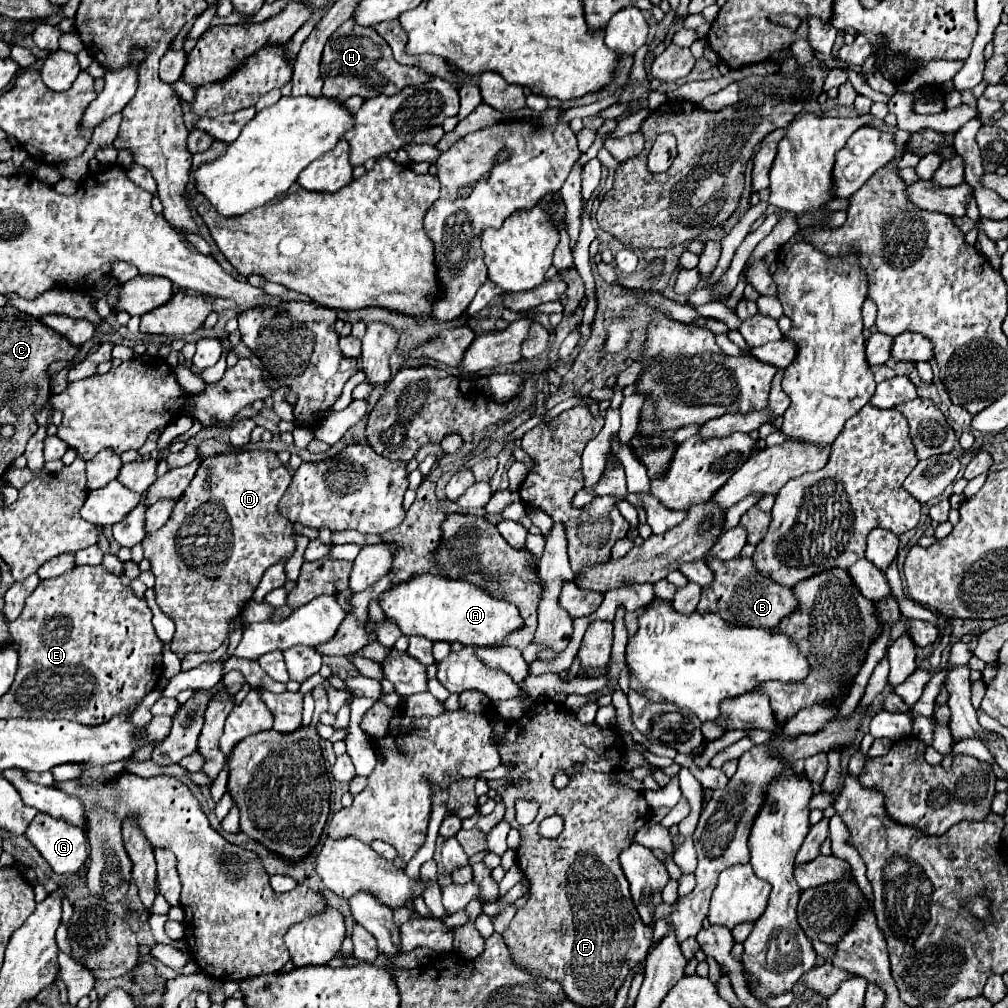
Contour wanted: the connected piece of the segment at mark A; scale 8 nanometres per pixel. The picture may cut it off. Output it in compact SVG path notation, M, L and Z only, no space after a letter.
M416 574L406 582L394 582L392 588L380 594L380 608L404 636L462 642L464 646L500 646L508 632L524 624L514 604L498 600L470 582L448 580L436 574Z

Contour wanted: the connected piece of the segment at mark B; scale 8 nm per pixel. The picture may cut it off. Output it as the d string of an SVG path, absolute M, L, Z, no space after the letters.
M734 558L734 560L706 560L706 564L712 568L714 572L714 582L710 586L706 586L702 590L702 600L698 604L700 610L720 610L718 614L728 620L728 624L740 624L740 626L748 626L748 628L774 628L784 616L792 614L796 610L796 598L794 598L794 592L786 586L780 586L776 584L774 580L762 576L754 564L752 564L752 558Z

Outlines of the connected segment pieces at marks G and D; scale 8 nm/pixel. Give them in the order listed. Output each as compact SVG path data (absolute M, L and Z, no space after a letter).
M36 814L24 836L56 874L76 872L88 858L84 832L78 826L48 814Z
M240 452L214 454L204 458L194 480L184 490L182 500L172 510L170 520L142 540L144 558L150 560L156 576L156 602L160 610L176 624L172 638L172 652L184 658L186 652L212 652L226 638L226 624L240 614L244 604L252 598L264 570L282 558L294 554L292 522L278 514L278 500L288 488L292 474L276 458L274 452Z

